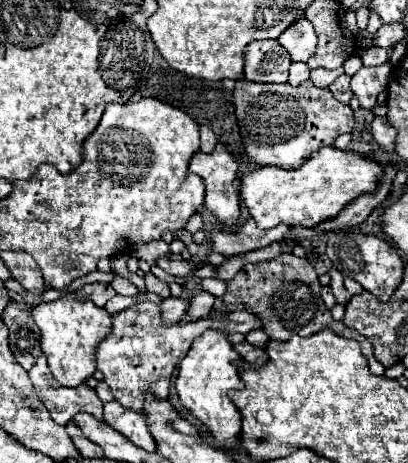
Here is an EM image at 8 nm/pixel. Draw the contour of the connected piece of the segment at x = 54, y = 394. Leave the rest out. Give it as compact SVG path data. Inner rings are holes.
M43 354L29 370L29 378L33 382L35 396L43 402L43 406L49 410L51 418L57 424L65 426L79 412L87 412L103 422L103 402L99 400L97 392L87 384L81 384L73 390L59 386L53 380Z

